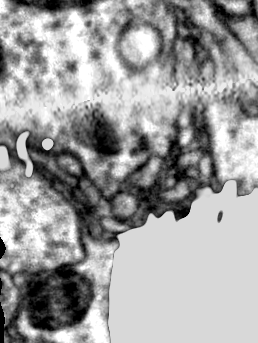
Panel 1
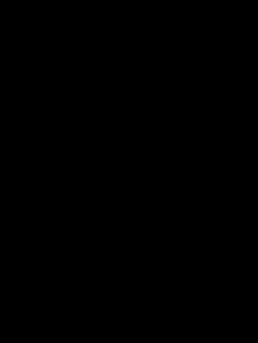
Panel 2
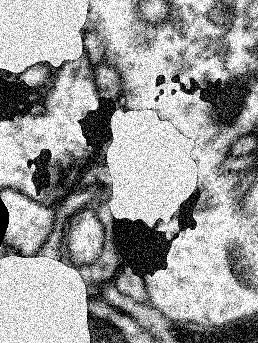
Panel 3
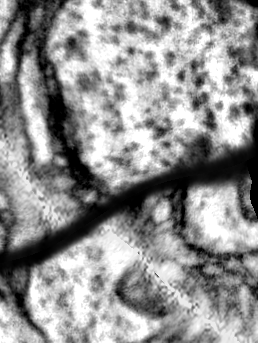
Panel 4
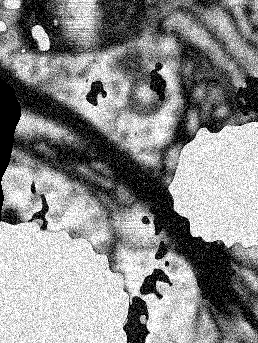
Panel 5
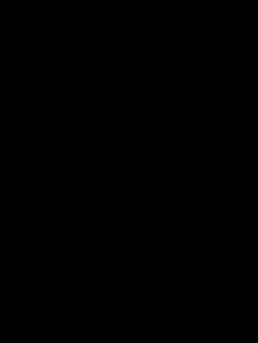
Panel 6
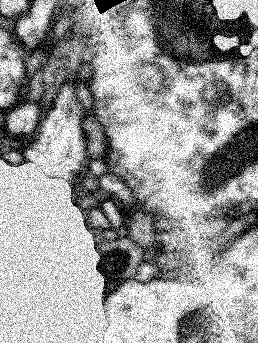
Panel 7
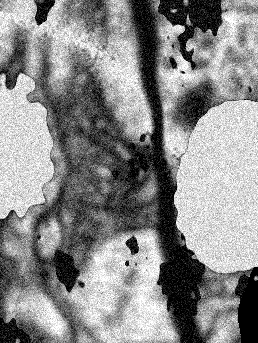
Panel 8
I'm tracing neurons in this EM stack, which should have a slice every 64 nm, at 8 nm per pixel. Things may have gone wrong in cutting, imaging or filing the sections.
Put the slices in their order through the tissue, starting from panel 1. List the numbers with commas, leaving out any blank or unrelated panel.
1, 5, 3, 7, 8, 4

